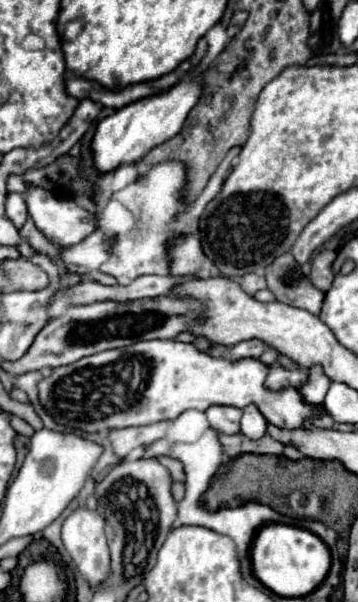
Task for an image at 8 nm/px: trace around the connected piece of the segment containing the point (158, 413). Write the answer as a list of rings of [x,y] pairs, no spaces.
[[[154,339],[138,341],[128,349],[94,353],[72,365],[56,367],[50,377],[40,381],[38,389],[42,405],[58,423],[86,433],[100,431],[102,427],[150,425],[176,419],[188,409],[206,411],[210,405],[234,405],[244,409],[254,403],[272,425],[282,429],[300,429],[306,421],[326,411],[322,405],[304,401],[294,387],[282,391],[266,389],[264,381],[268,371],[270,367],[254,357],[230,361],[212,357],[192,343]]]

